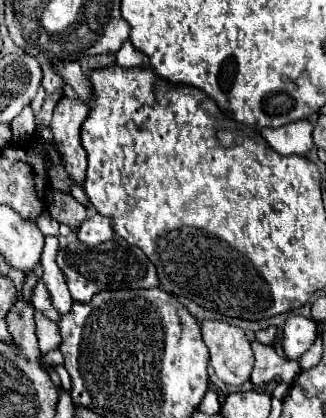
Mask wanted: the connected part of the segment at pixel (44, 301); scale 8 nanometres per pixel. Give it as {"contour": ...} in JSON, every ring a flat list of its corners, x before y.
{"contour":[[38,279,36,287,34,287,34,291,32,291,30,301,32,301,34,309,42,311,42,313,44,313,46,317,50,317,52,321,58,321,58,319,60,319,60,313,58,313,56,309,52,309,52,305,50,305,50,295,48,295,48,291,46,291,46,285,44,285,40,279]]}

